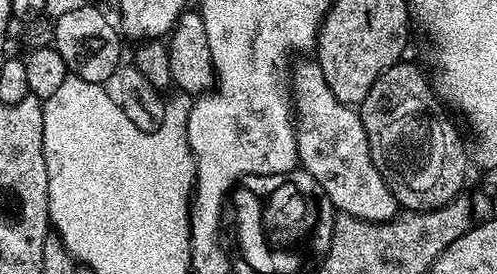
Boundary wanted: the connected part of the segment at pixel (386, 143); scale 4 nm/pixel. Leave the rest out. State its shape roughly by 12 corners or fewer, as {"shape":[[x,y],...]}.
{"shape":[[401,60],[358,113],[405,211],[463,191],[470,156],[421,70]]}

